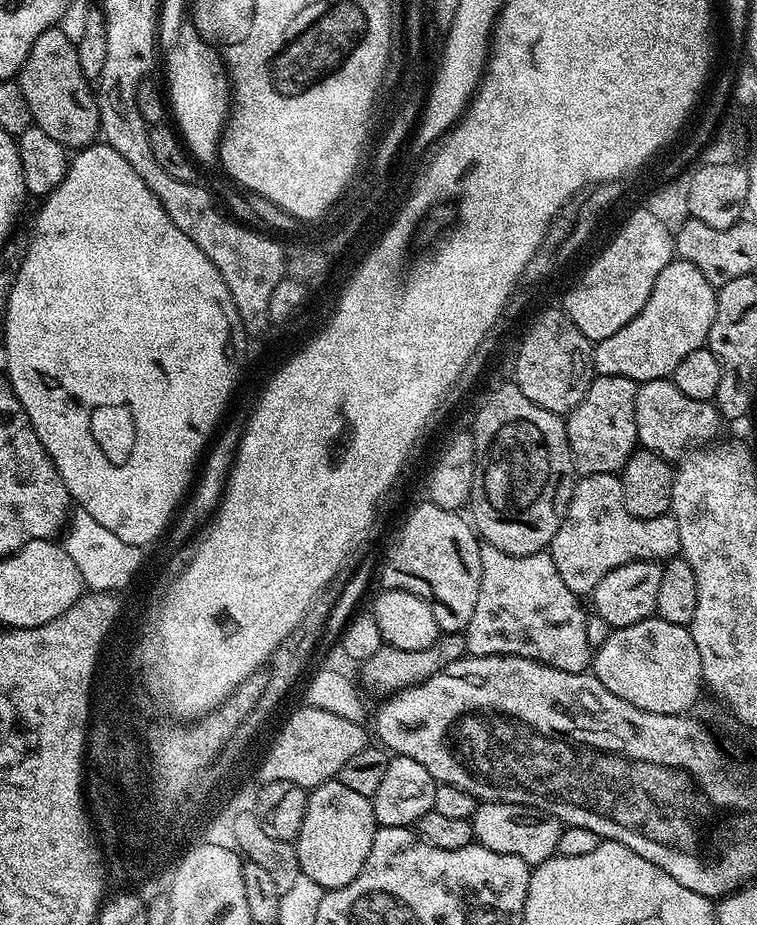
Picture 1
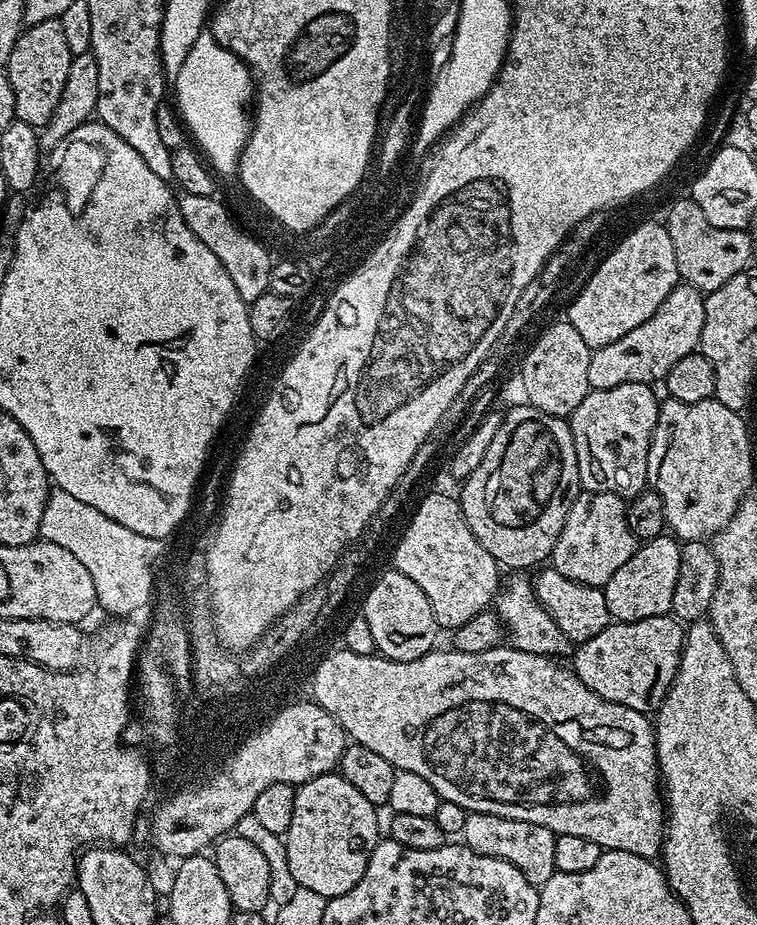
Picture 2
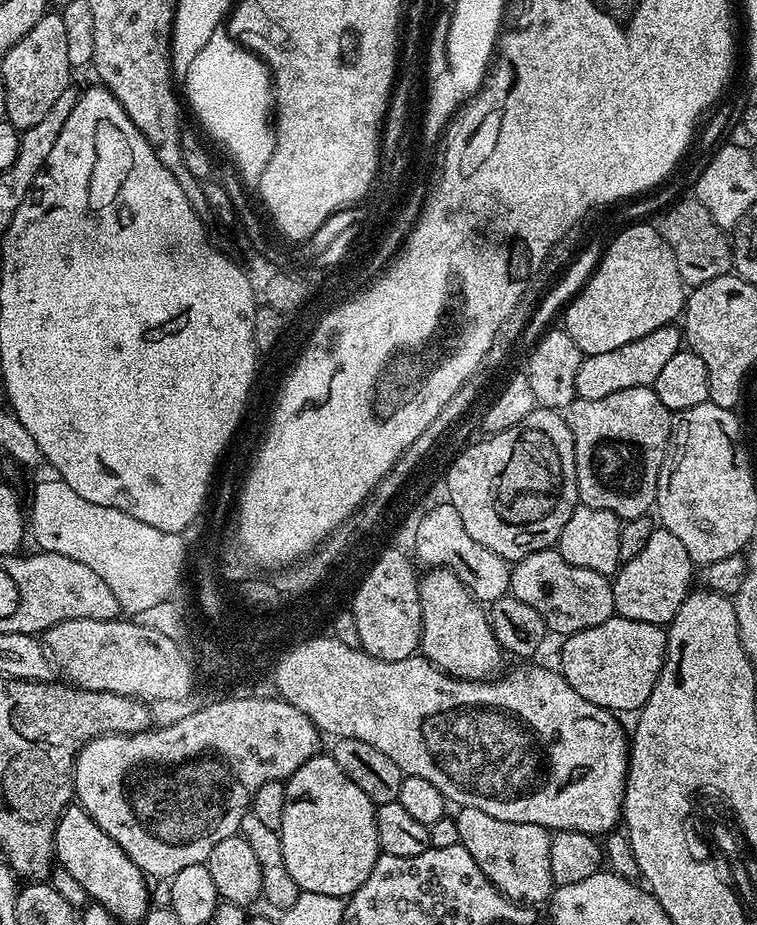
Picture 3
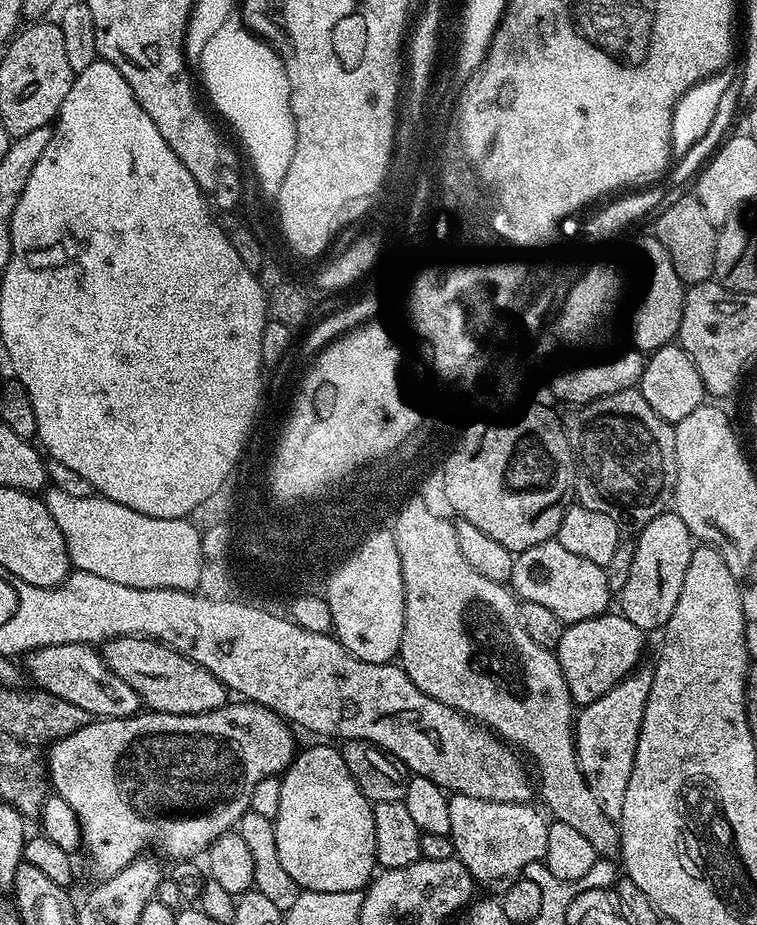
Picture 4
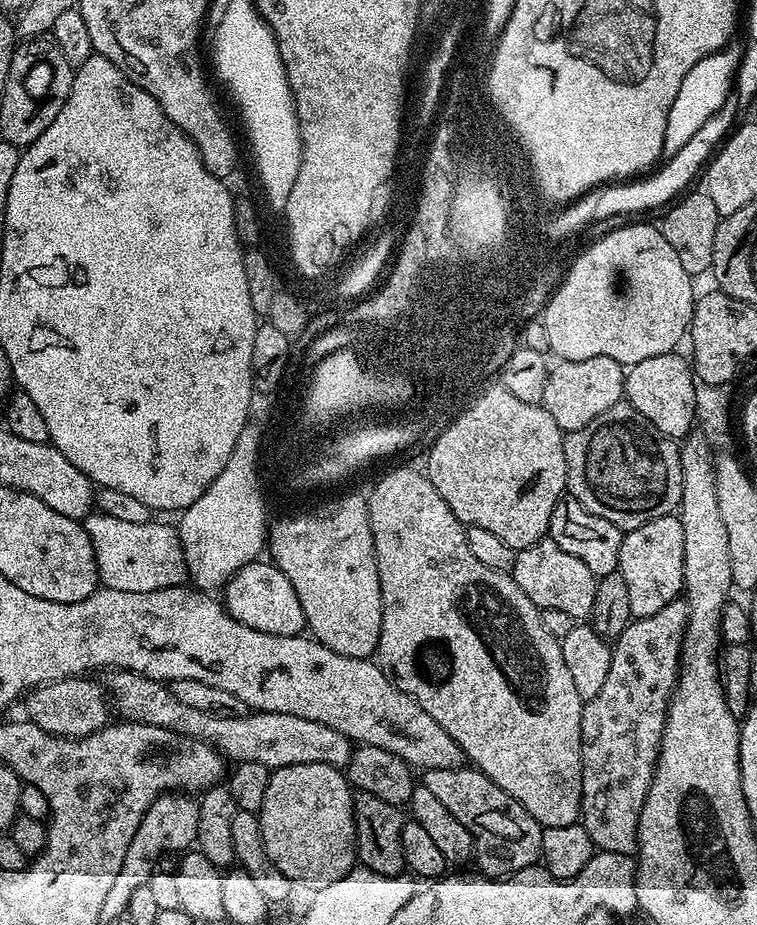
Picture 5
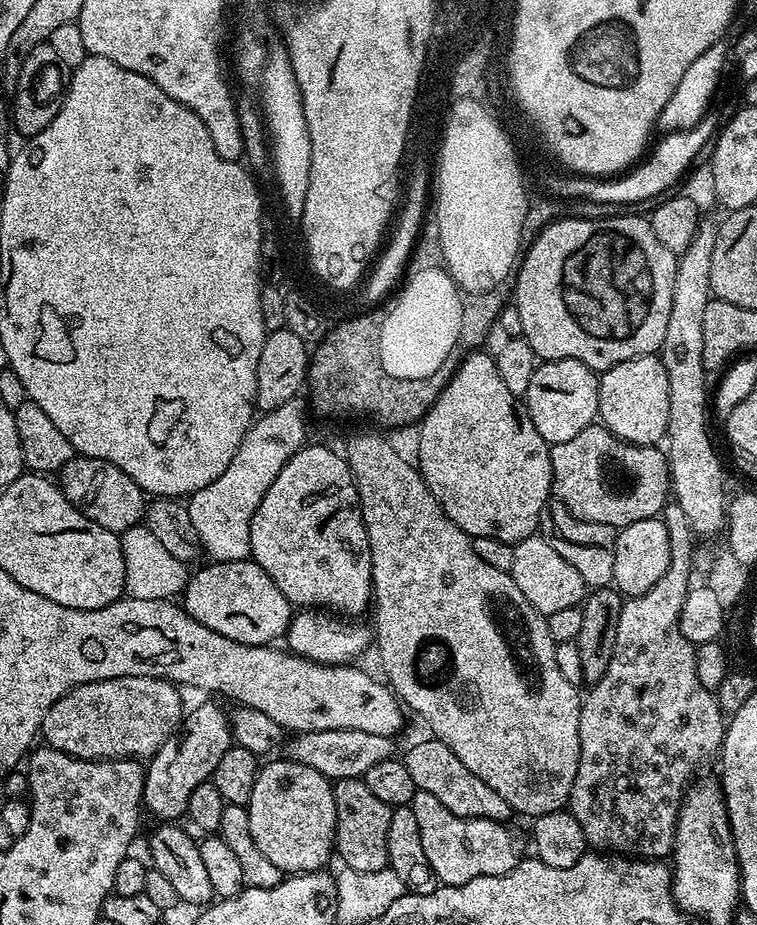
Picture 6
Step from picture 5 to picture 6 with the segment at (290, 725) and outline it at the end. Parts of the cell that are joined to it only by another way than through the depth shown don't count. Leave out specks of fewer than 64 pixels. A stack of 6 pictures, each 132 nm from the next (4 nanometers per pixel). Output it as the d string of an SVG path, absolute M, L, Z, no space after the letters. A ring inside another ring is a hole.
M320 730L318 732L298 732L287 741L287 755L297 760L302 766L310 766L318 770L318 774L328 777L329 781L345 780L355 776L363 778L370 766L378 766L378 762L393 759L393 737L382 734L366 734L366 730Z

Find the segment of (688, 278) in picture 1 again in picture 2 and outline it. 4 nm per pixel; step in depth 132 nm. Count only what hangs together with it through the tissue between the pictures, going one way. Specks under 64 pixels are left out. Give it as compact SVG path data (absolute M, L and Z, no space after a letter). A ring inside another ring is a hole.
M683 282L658 306L655 314L642 326L634 326L630 334L622 334L618 342L595 349L590 358L589 389L610 390L610 386L622 386L630 382L655 385L670 374L670 369L686 354L697 351L702 338L702 322L706 318L705 293Z

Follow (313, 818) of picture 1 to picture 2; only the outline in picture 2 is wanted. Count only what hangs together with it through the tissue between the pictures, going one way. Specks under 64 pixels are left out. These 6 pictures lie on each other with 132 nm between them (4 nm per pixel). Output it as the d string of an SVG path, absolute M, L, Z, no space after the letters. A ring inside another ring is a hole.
M327 772L318 778L299 785L294 794L294 810L290 814L290 826L283 837L286 846L286 862L290 862L290 874L294 874L297 886L306 890L314 890L314 894L322 894L326 898L341 896L350 891L366 874L366 866L370 862L370 854L377 840L382 836L382 820L376 817L377 805L366 802L346 778L336 772Z

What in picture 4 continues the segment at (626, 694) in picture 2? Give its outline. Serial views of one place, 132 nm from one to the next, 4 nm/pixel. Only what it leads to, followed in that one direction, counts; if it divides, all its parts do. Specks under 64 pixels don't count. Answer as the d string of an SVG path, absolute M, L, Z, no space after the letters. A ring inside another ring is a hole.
M605 614L567 625L555 648L558 666L566 678L566 686L572 695L573 705L583 706L602 698L622 678L636 671L644 652L646 634L623 614Z

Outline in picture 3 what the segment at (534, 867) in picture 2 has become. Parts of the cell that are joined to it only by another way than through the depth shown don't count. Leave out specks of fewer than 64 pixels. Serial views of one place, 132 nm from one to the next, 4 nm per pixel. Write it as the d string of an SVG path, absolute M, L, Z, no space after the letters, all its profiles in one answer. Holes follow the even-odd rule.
M460 808L454 819L458 826L459 844L463 846L478 862L478 870L494 882L494 886L503 896L509 896L515 904L525 906L540 906L540 903L551 901L554 891L552 875L550 874L550 842L552 832L547 828L530 822L502 822L498 818L490 818L490 814L482 814L477 808Z

